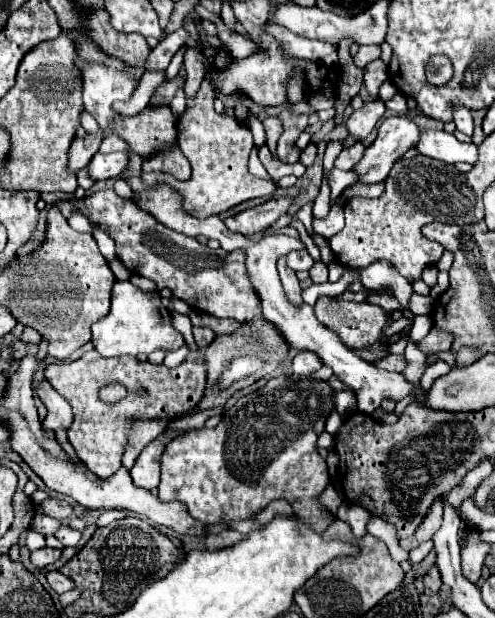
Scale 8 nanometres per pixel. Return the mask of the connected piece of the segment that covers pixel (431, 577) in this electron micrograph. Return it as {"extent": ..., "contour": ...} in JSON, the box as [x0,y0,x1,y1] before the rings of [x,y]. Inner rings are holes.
{"extent":[423,566,443,596],"contour":[[[433,566],[433,568],[423,576],[423,582],[425,582],[425,590],[427,590],[425,594],[427,594],[427,596],[433,596],[433,594],[439,592],[443,580],[441,580],[441,574],[439,574],[437,566]]]}

